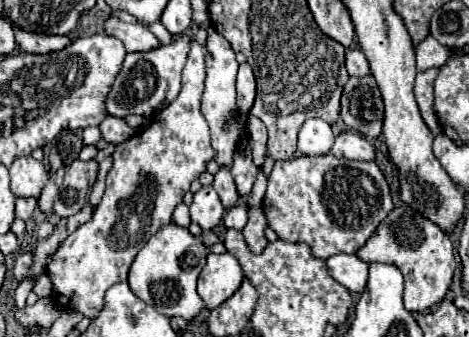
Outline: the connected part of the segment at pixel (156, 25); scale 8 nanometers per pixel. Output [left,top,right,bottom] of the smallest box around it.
[148,20,172,44]

